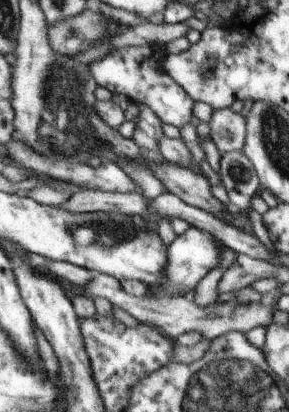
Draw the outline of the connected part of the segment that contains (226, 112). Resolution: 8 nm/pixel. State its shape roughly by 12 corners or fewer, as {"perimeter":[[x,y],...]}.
{"perimeter":[[231,108],[214,109],[208,122],[222,154],[245,146],[247,120]]}

